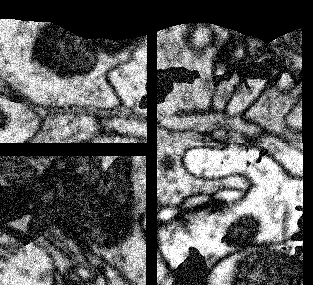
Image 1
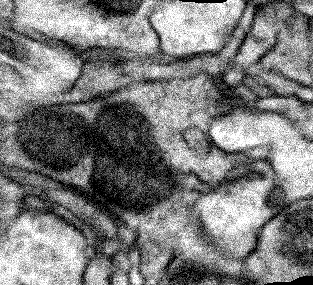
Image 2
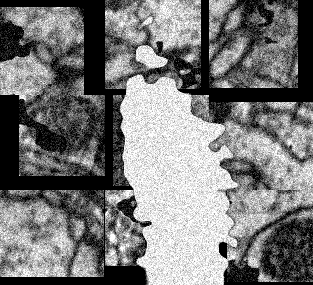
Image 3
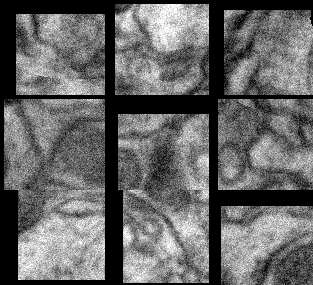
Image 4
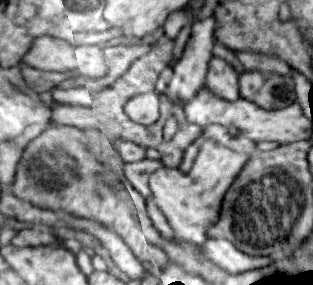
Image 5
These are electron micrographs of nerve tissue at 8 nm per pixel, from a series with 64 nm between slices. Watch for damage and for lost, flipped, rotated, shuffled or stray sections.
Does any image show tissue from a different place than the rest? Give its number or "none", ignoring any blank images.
none

